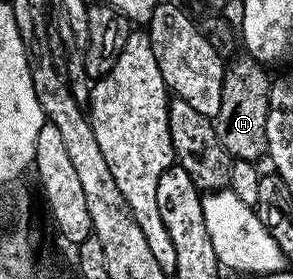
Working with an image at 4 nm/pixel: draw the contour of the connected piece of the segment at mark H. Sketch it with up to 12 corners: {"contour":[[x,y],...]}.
{"contour":[[247,53],[227,60],[218,141],[233,160],[268,150],[272,79]]}

